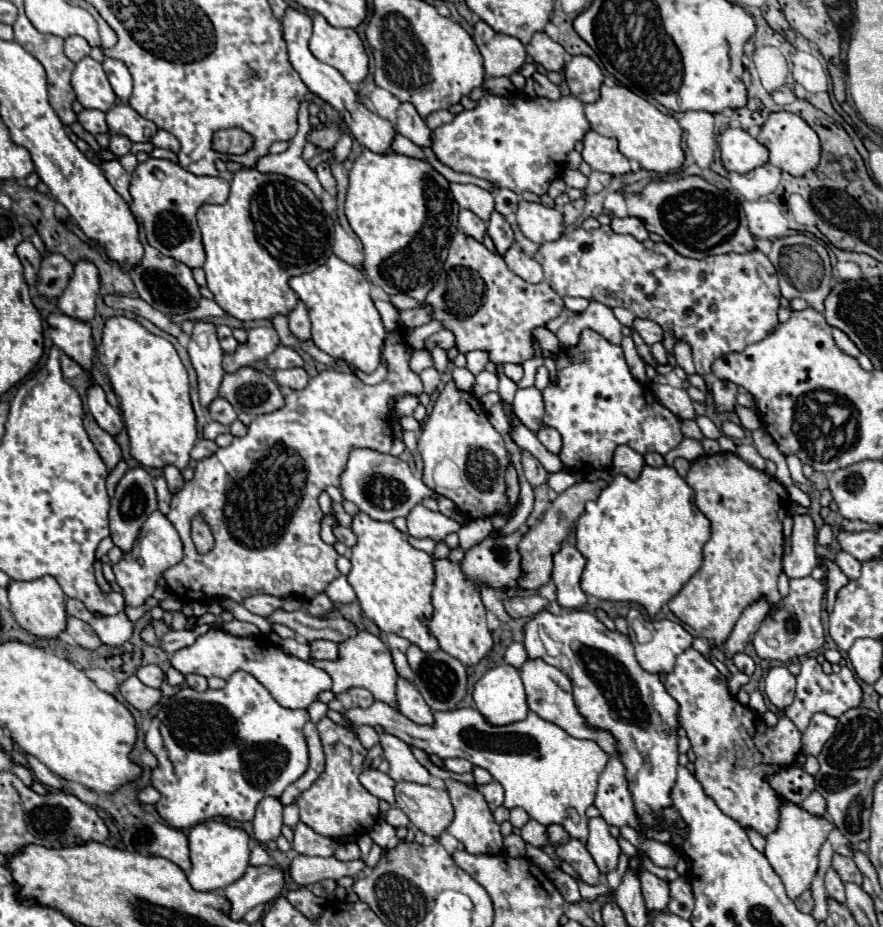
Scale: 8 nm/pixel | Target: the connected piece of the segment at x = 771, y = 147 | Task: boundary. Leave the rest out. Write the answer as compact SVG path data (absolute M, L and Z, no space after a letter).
M772 112L760 128L758 142L768 148L768 162L792 176L804 176L808 170L814 170L820 162L820 140L816 138L816 132L792 112Z

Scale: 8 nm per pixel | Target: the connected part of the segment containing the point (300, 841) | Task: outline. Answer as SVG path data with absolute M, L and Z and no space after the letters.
M298 822L294 828L292 848L304 856L328 856L328 838L316 834L304 822Z

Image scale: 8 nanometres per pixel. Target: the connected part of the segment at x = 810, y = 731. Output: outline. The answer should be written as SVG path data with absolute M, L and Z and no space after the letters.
M814 714L810 726L802 732L802 754L818 756L822 746L828 742L828 738L834 734L838 720L828 714Z

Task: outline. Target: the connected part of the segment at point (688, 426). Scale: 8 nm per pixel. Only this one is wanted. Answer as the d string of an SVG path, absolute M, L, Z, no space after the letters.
M682 420L682 434L686 438L694 438L698 442L702 442L702 438L704 438L702 432L700 432L700 428L698 428L698 424L694 420Z

